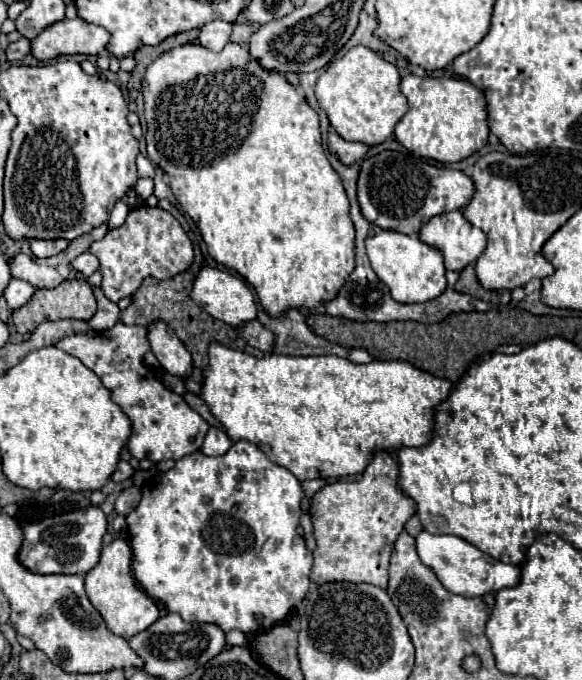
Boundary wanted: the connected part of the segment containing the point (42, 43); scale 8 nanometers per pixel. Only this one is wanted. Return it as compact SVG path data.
M80 17L64 19L46 27L32 41L32 55L38 61L50 61L60 55L100 55L110 41L104 27L92 25Z

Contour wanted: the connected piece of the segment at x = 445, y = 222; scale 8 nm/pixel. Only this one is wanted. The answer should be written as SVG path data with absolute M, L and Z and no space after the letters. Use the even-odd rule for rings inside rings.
M460 209L432 217L422 227L420 239L436 247L444 255L446 269L452 271L462 271L474 263L486 247L486 235L478 227L472 227Z

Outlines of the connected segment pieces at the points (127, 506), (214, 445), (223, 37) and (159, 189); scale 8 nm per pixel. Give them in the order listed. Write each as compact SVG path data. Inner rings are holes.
M128 487L128 489L124 489L124 491L118 495L114 509L116 509L118 515L124 515L124 517L126 517L126 515L136 507L138 501L140 501L140 489L138 489L138 487Z
M210 427L200 451L204 455L210 455L210 457L220 457L220 455L224 455L230 449L230 445L232 445L232 441L228 439L228 435L222 429Z
M210 21L200 29L198 43L210 51L220 51L230 41L232 25L226 21Z
M156 167L154 177L154 195L158 197L158 199L166 198L168 199L173 205L178 206L174 195L171 192L169 186L164 183L163 181L163 170L160 167Z

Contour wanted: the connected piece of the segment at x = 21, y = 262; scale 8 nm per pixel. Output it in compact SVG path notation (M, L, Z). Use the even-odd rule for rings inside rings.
M102 223L100 227L96 227L96 231L90 231L88 235L80 235L80 239L74 239L70 247L56 257L48 257L48 259L32 257L30 259L24 253L8 257L12 277L28 281L36 289L52 289L70 277L72 259L84 253L90 247L90 243L102 239L106 231L108 231L108 223Z

